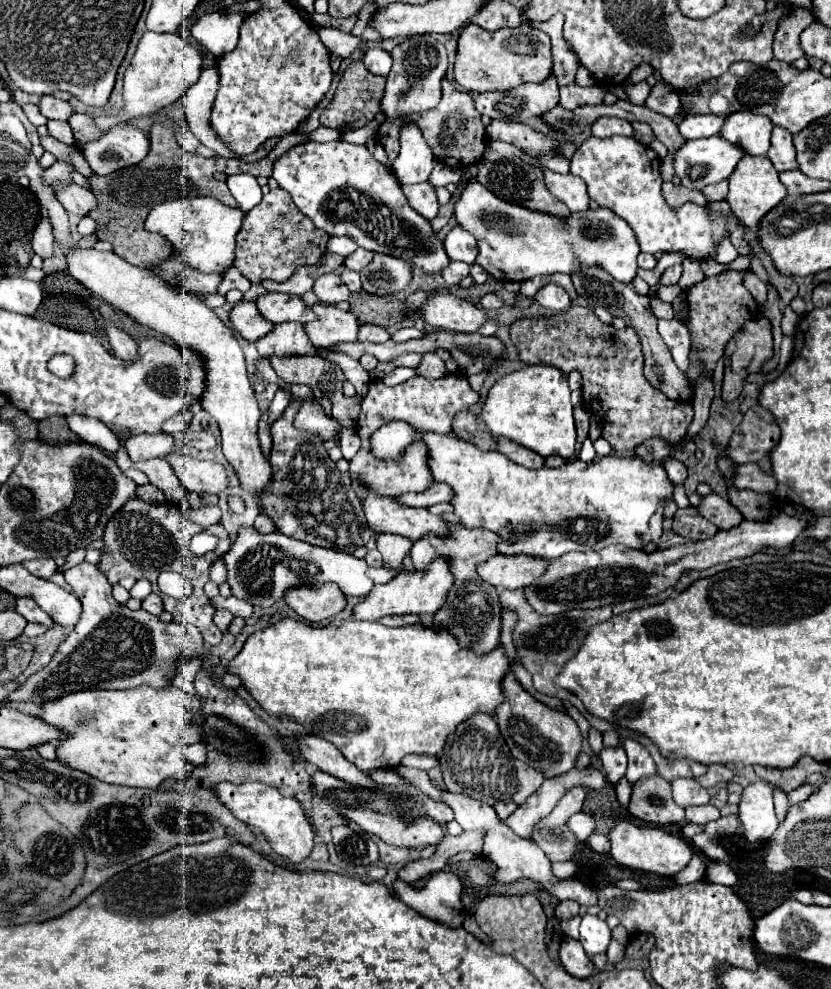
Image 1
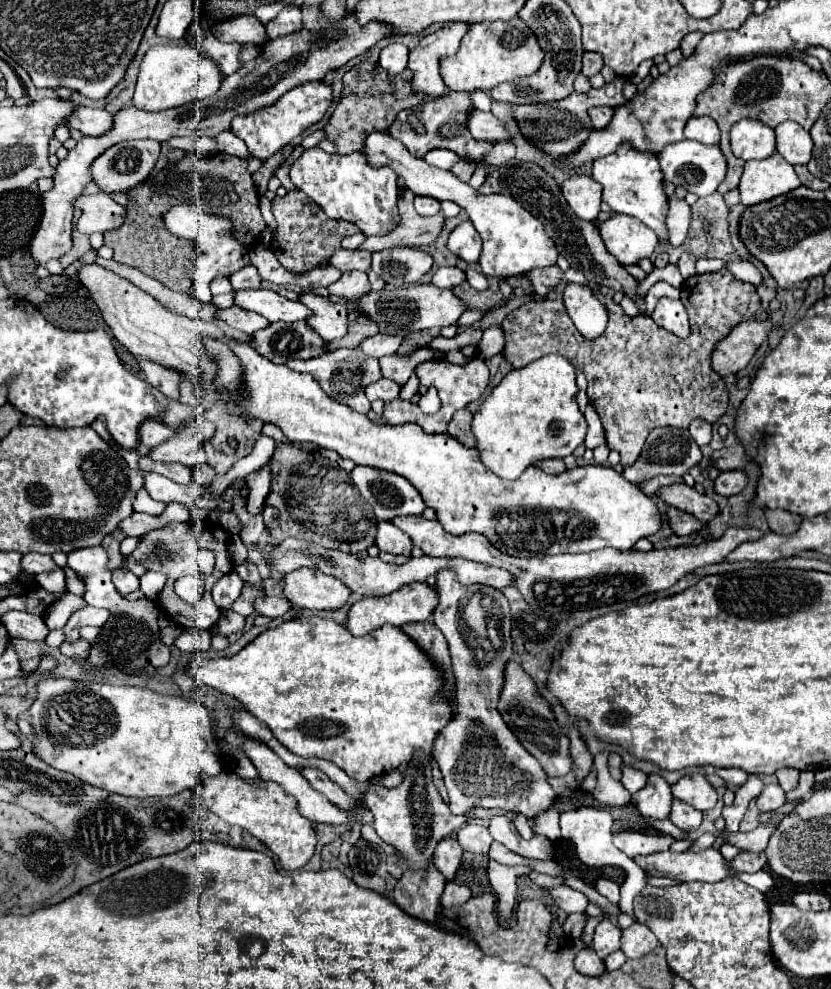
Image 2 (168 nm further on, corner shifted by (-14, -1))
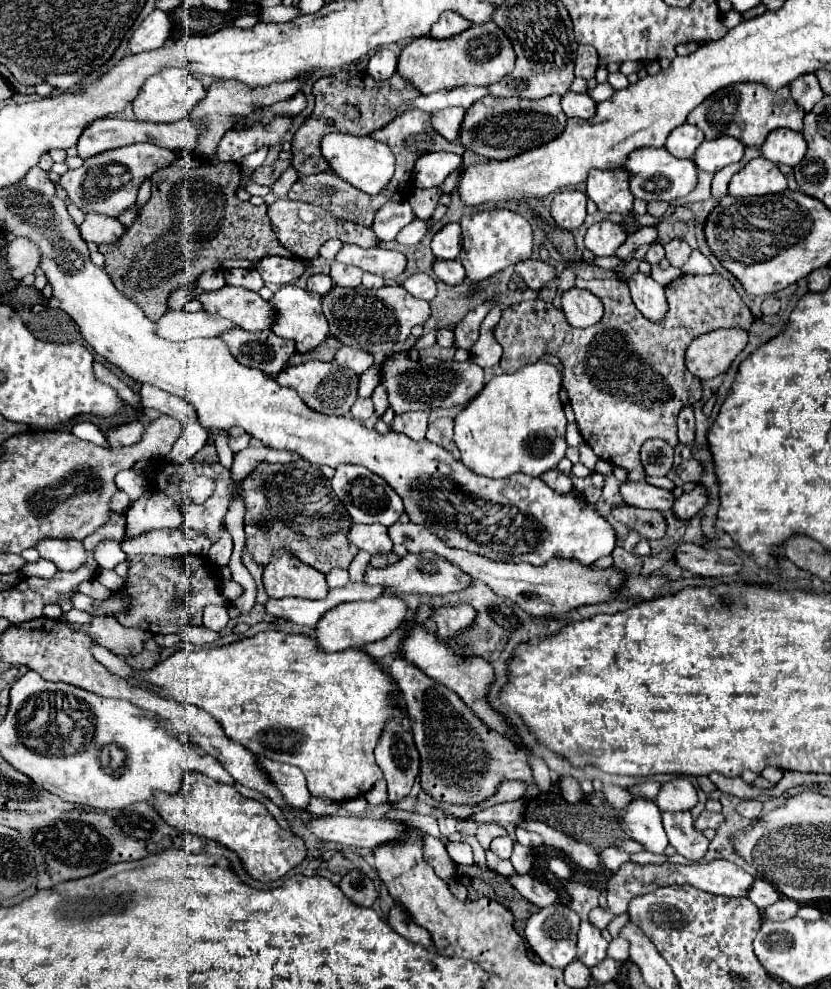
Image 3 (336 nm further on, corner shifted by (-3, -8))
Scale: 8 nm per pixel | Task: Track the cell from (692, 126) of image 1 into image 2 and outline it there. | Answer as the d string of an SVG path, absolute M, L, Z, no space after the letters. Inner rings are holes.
M692 116L686 122L684 138L696 140L696 142L702 142L702 144L718 144L720 142L720 130L718 130L718 124L712 118Z

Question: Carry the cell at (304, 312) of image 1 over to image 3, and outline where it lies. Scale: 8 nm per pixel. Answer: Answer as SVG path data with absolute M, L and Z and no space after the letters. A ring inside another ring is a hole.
M225 285L215 293L201 291L199 301L207 313L227 317L245 331L263 331L271 329L277 319L275 309L257 293L243 287Z

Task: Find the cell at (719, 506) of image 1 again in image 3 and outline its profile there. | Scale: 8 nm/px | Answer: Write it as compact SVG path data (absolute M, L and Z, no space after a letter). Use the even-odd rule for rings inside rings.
M623 483L621 495L627 505L657 511L673 511L673 505L677 501L671 491L649 483Z

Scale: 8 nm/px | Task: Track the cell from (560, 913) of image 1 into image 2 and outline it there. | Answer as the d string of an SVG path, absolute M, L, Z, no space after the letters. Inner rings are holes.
M554 886L550 888L550 896L554 898L556 906L562 908L566 914L572 912L584 912L588 906L588 898L582 892L576 892L568 886Z

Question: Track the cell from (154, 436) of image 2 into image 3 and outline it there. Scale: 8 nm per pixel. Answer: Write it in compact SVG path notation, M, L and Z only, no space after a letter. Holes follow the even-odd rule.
M133 421L133 423L121 425L121 427L109 429L107 431L107 441L109 441L111 447L129 447L129 445L135 445L137 441L141 441L143 431L145 431L143 423Z

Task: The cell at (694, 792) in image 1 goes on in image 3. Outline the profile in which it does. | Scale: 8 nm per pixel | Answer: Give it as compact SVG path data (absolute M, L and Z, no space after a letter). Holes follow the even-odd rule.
M675 777L669 783L663 783L657 795L661 811L691 811L697 803L697 789L687 777Z

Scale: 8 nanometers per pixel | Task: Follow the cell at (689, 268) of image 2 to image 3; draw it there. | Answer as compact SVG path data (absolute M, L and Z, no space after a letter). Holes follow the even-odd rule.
M673 239L673 241L669 241L667 245L665 245L665 251L667 251L667 259L669 259L669 263L673 265L673 267L683 267L685 263L687 263L687 259L689 259L689 255L691 255L691 247L685 243L685 241L681 241L681 239Z

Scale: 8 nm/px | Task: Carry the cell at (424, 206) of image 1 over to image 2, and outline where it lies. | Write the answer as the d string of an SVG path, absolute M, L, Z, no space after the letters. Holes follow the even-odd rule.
M416 196L414 200L414 208L420 216L434 216L440 212L440 202L434 198L426 198L426 196Z

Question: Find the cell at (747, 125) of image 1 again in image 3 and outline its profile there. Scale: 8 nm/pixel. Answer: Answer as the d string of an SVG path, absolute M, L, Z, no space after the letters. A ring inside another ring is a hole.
M723 135L711 141L703 141L695 151L695 165L703 171L717 173L719 169L739 163L745 157L745 145L735 137Z

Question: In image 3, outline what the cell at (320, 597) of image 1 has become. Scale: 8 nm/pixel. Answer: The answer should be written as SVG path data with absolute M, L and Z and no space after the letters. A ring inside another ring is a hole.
M273 553L271 563L265 567L263 583L267 595L273 599L323 599L329 593L329 585L323 573L311 565L295 561L287 553Z

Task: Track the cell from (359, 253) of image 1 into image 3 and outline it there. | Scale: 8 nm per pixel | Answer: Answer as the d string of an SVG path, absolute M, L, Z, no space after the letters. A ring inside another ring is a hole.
M267 255L263 261L259 261L257 271L261 273L265 285L291 285L297 283L297 279L309 269L311 265L307 261L279 257L279 255Z

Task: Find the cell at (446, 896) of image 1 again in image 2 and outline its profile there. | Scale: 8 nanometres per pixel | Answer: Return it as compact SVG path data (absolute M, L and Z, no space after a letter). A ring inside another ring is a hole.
M448 882L442 894L442 904L444 906L460 906L464 904L468 898L472 897L472 892L468 886L457 884L456 882Z

